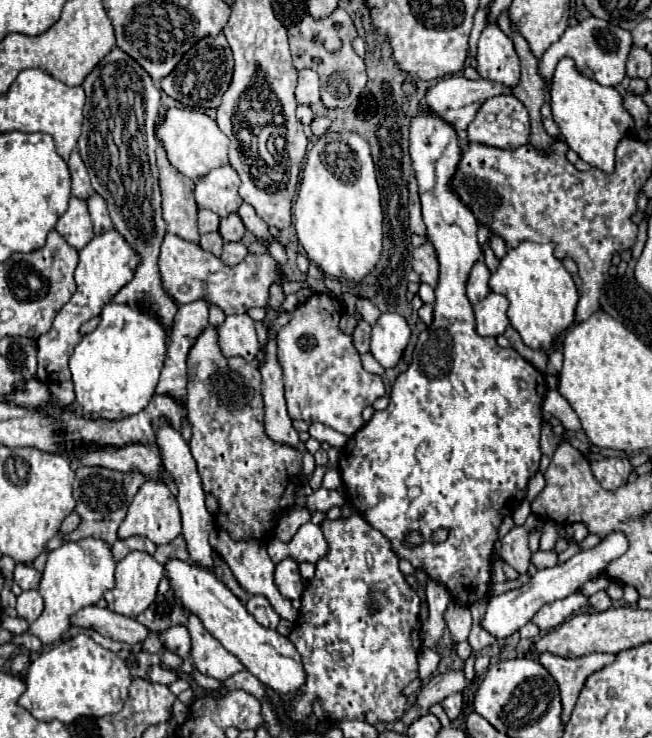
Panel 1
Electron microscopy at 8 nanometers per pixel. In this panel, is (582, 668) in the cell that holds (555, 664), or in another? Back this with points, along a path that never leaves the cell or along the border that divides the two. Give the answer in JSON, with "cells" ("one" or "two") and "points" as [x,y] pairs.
{"cells":"one","points":[[572,664]]}

